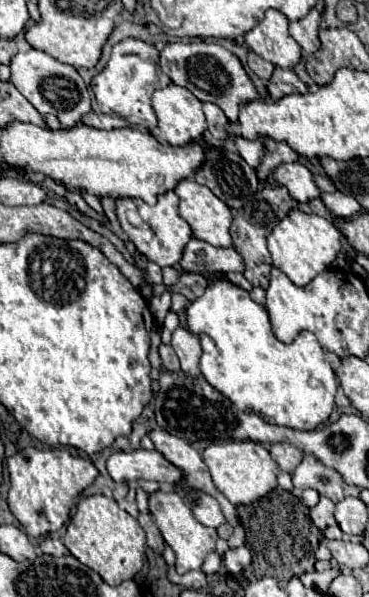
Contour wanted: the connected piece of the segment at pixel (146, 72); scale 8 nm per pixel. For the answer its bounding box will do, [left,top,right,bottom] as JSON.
[91,39,171,129]

